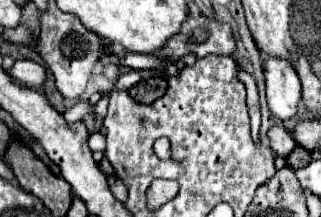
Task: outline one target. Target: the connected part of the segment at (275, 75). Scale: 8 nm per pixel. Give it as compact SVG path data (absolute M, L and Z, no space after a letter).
M264 59L264 75L266 75L266 97L270 113L280 121L288 121L298 113L298 103L302 99L302 85L300 79L290 67L280 59Z

